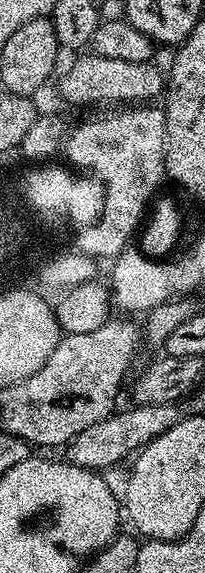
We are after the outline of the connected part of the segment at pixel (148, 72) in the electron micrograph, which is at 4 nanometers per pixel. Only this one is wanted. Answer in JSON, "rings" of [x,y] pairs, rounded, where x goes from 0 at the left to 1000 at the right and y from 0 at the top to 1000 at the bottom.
{"rings":[[[454,89],[405,91],[322,120],[302,136],[288,133],[283,162],[341,183],[459,183],[473,176],[595,176],[576,180],[732,180],[746,169],[785,171],[800,162],[800,127],[751,110],[605,110],[605,103],[507,103]]]}

